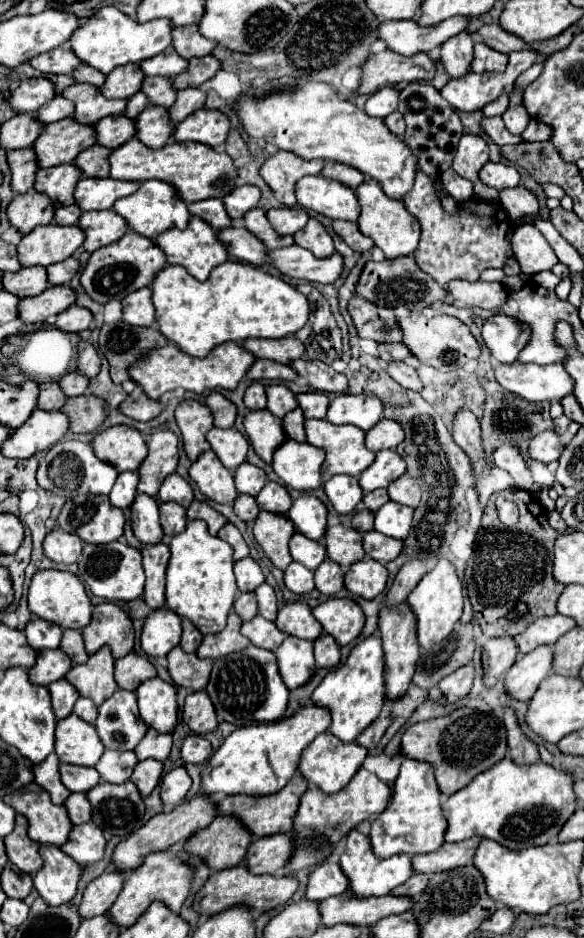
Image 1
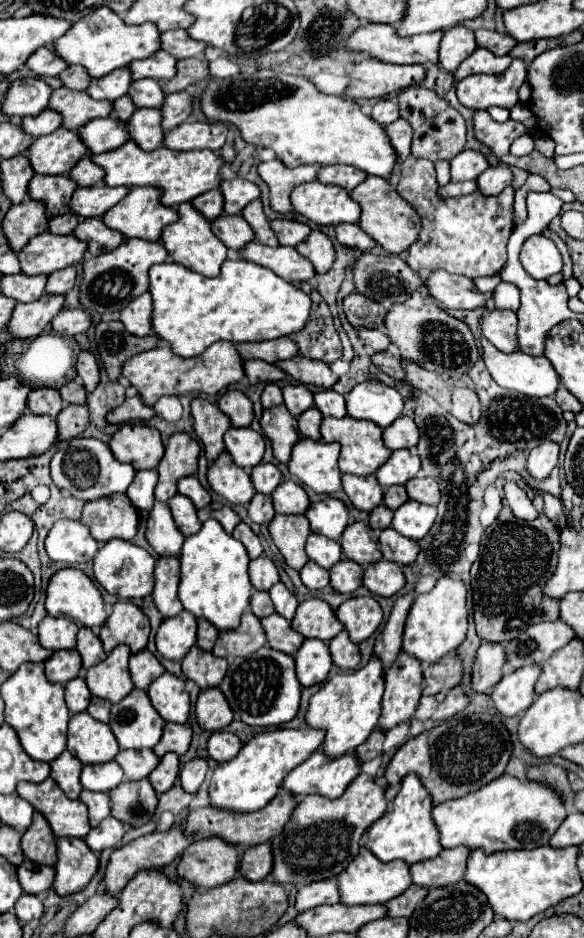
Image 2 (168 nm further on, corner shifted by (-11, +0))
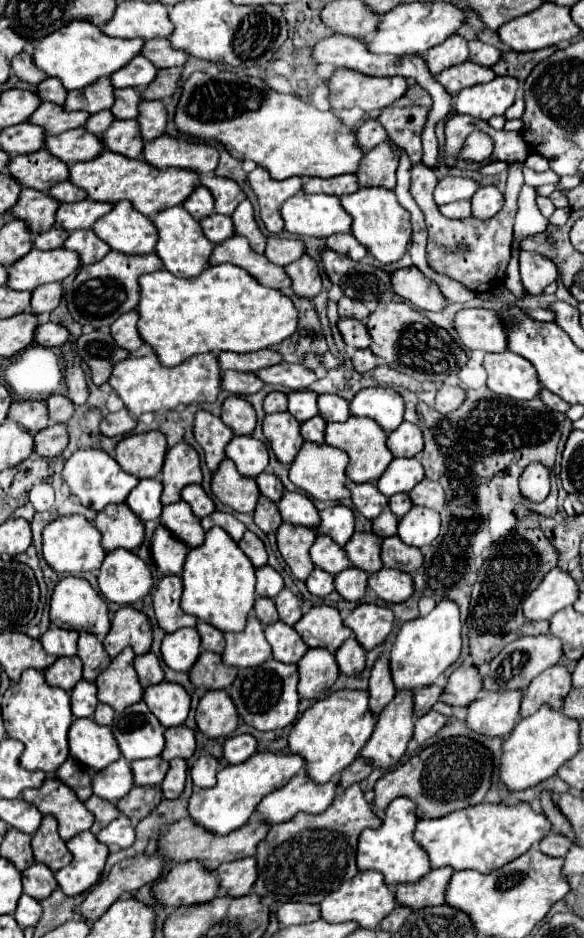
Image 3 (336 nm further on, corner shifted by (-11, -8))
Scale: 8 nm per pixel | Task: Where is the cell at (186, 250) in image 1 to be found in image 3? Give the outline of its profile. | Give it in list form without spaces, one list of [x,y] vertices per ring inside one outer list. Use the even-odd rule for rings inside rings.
[[[182,206],[162,210],[154,218],[154,224],[158,228],[156,254],[162,258],[168,272],[172,272],[174,276],[180,276],[180,278],[192,278],[192,276],[200,276],[204,270],[210,268],[210,254],[214,250],[214,244],[210,244],[210,240],[202,232],[200,224]]]

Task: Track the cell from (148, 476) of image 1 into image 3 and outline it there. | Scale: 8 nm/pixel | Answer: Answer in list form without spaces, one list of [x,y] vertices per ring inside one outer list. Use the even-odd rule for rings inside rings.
[[[176,444],[168,450],[162,468],[162,504],[174,504],[180,500],[180,490],[188,484],[200,484],[200,458],[190,444]]]

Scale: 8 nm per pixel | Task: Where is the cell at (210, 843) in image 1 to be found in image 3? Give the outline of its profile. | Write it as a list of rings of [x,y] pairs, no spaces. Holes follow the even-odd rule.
[[[190,860],[174,864],[172,870],[152,886],[152,890],[164,906],[190,906],[216,898],[220,884],[202,862]]]

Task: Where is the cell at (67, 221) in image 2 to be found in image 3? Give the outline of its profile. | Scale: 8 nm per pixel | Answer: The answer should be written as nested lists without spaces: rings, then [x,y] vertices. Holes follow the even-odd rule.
[[[52,228],[48,232],[42,232],[34,238],[34,246],[40,250],[54,250],[54,248],[62,248],[62,244],[66,242],[68,232],[64,228]]]

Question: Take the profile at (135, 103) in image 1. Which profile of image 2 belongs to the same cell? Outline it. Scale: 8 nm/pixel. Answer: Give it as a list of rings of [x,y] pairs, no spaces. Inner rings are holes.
[[[122,96],[122,98],[118,98],[118,100],[112,102],[112,114],[110,116],[116,118],[116,120],[128,120],[134,110],[136,108],[134,108],[132,100],[128,96]]]

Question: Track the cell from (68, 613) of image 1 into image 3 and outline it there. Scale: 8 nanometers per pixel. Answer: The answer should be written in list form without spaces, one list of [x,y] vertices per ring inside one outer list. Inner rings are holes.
[[[66,576],[64,580],[60,580],[56,584],[56,588],[52,592],[52,600],[50,600],[50,622],[60,628],[96,634],[100,640],[110,630],[106,602],[96,594],[96,590],[90,586],[88,580],[76,578],[76,576]]]

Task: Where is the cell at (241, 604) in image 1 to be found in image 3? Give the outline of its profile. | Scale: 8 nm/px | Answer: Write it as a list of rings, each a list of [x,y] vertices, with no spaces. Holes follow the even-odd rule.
[[[256,598],[254,614],[256,614],[256,618],[258,618],[264,626],[278,620],[278,612],[276,612],[274,600],[270,600],[270,598]]]

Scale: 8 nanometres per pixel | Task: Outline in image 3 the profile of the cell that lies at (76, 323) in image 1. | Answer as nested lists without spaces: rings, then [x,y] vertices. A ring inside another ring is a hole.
[[[44,322],[36,330],[36,344],[42,346],[64,346],[70,338],[70,332],[66,326],[56,324],[56,322]]]

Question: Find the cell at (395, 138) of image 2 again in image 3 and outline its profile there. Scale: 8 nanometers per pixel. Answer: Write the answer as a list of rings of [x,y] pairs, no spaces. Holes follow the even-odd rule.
[[[384,140],[368,150],[362,160],[362,170],[356,172],[360,186],[382,186],[394,190],[400,154],[402,150],[392,140]]]

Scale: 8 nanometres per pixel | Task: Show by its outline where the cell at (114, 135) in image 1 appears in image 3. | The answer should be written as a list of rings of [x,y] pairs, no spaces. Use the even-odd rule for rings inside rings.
[[[84,126],[62,132],[62,136],[48,136],[44,144],[50,152],[54,152],[54,156],[66,160],[66,164],[94,160],[98,154],[102,154],[102,150],[106,150],[102,138],[94,136]]]

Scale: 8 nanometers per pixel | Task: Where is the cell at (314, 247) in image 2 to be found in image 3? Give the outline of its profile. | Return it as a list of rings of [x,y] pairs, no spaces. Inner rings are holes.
[[[302,254],[298,260],[286,266],[288,276],[292,278],[292,290],[304,298],[314,298],[322,290],[322,276],[318,264],[308,254]]]

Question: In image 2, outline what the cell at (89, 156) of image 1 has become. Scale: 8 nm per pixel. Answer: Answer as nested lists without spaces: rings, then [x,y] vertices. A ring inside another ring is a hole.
[[[84,156],[72,170],[70,180],[74,180],[78,186],[100,186],[102,184],[102,168],[96,166],[88,156]]]

